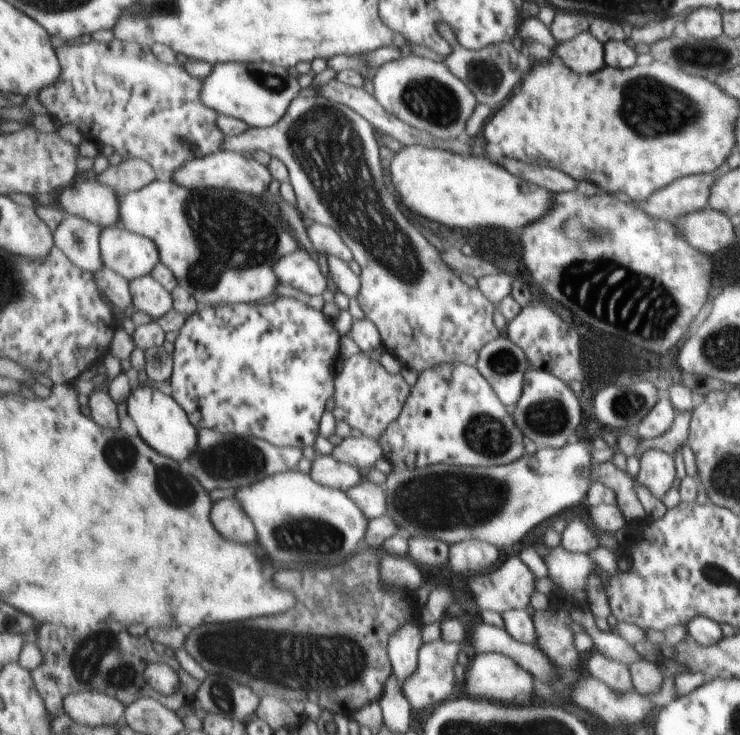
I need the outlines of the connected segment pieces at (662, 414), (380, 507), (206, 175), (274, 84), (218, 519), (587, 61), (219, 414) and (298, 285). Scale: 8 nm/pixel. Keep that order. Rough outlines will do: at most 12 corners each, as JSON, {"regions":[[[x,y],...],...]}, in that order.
{"regions":[[[658,399],[632,432],[657,438],[668,430],[676,411]],[[363,479],[345,491],[347,498],[374,519],[385,514],[383,490]],[[227,150],[195,158],[170,178],[189,188],[268,195],[265,163]],[[269,62],[216,64],[201,100],[251,127],[277,124],[299,90]],[[235,496],[215,502],[213,522],[233,542],[253,544],[255,524]],[[588,31],[556,42],[550,54],[581,74],[604,67]],[[200,304],[172,353],[198,430],[313,445],[335,330]],[[305,249],[275,264],[279,282],[309,296],[327,276]]]}

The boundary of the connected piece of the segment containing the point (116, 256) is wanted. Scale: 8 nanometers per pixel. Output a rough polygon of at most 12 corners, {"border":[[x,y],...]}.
{"border":[[125,224],[103,227],[105,266],[126,281],[151,275],[157,244]]}

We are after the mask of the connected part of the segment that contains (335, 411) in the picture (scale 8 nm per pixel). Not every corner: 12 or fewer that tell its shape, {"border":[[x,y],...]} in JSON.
{"border":[[359,351],[335,376],[332,416],[371,440],[397,418],[401,375]]}

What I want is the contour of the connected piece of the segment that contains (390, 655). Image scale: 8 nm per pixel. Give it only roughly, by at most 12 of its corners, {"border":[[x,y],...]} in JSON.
{"border":[[403,622],[387,636],[398,684],[415,672],[418,626]]}

